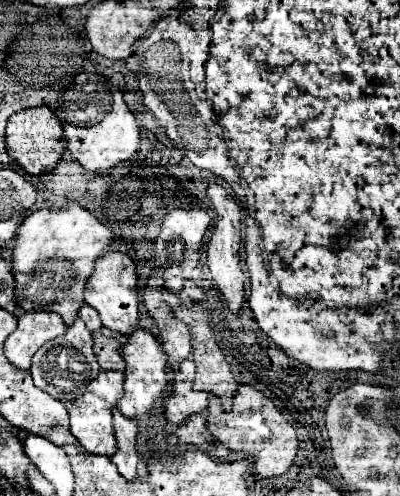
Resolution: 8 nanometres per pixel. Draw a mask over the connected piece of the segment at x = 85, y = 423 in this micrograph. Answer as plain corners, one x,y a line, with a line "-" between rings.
100,371
100,375
88,383
86,393
68,405
70,431
88,453
108,455
108,457
116,453
118,443
116,443
114,427
112,427
112,411
122,397
124,397
124,373
122,371

